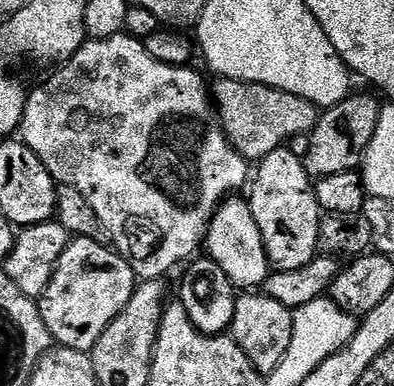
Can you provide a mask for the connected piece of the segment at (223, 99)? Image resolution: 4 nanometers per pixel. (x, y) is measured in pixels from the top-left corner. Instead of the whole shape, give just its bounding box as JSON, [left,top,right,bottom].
[210,77,321,163]

